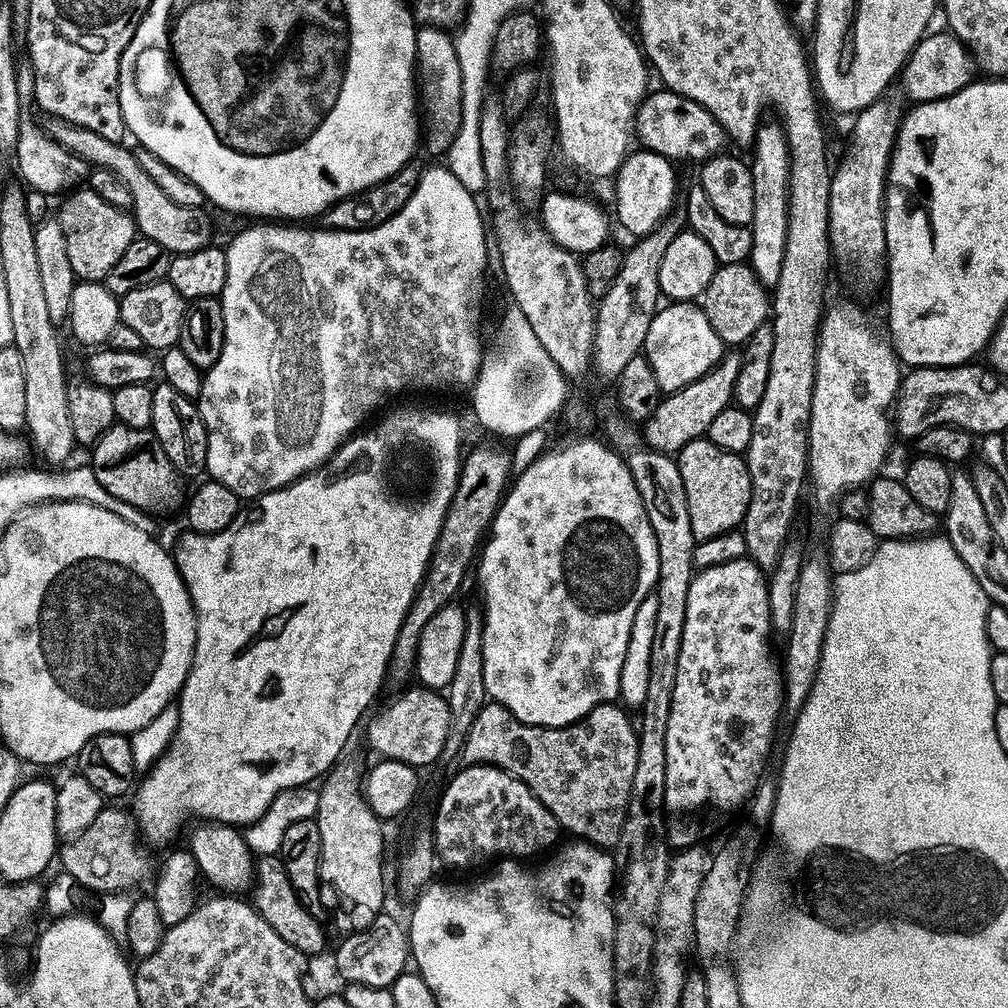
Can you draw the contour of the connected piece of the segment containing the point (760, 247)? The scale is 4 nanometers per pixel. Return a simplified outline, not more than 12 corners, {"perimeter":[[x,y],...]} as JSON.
{"perimeter":[[783,125],[754,145],[754,250],[769,290],[788,252],[791,148]]}

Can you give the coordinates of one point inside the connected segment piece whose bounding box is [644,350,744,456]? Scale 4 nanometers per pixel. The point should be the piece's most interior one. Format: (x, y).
(682, 417)

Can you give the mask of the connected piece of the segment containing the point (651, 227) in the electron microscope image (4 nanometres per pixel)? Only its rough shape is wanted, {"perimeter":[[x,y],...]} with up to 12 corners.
{"perimeter":[[636,150],[616,180],[616,212],[633,238],[673,215],[673,161]]}

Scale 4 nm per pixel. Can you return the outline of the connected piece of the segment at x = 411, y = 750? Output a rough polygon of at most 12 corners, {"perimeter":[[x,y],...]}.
{"perimeter":[[409,687],[367,721],[377,757],[439,765],[447,699]]}

